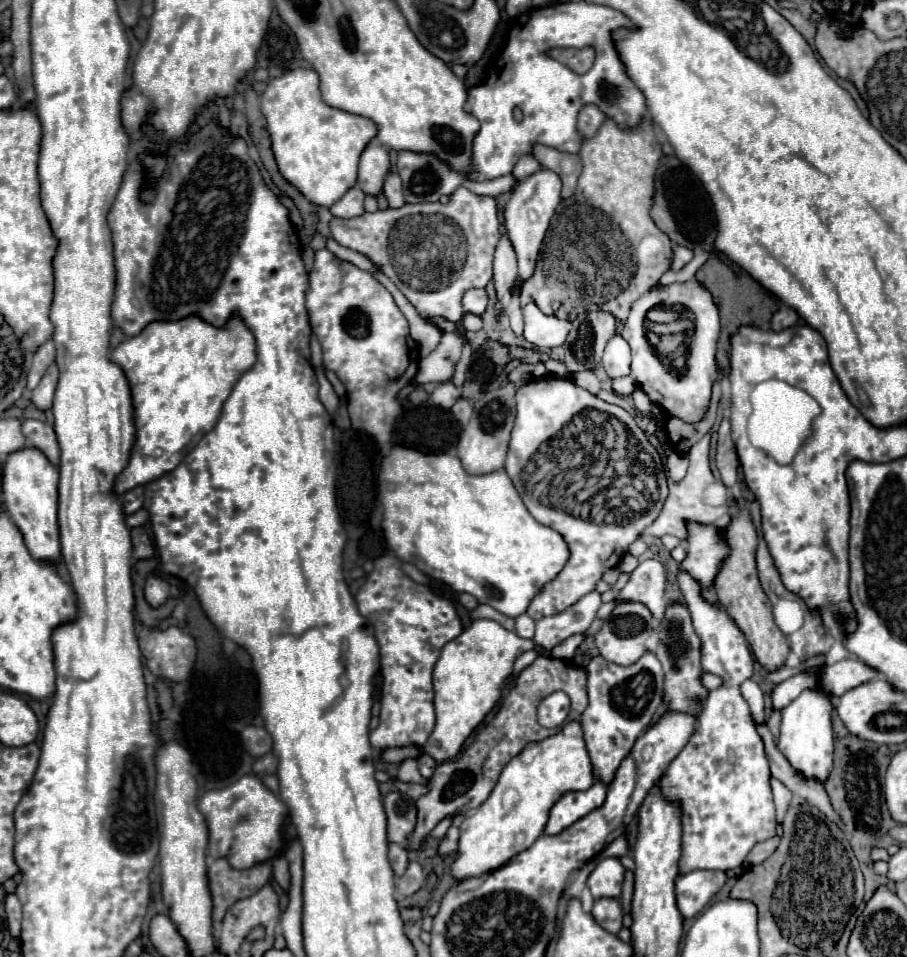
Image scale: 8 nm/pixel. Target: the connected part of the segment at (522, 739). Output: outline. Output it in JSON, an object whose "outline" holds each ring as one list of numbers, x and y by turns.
{"outline":[[538,655,536,661,532,665,528,665,518,675,514,689,502,701,494,719,476,735,474,743,464,751,464,755,456,761,440,763,430,779,422,779,422,783,424,781,430,783,430,791,416,801,418,821,416,821,416,829,412,831,412,835,406,841,406,849,410,849,410,851,422,849,424,839,436,827,436,823,440,819,444,819,448,815,456,815,456,813,468,813,470,809,480,807,488,799,492,789,496,787,496,781,498,781,502,769,506,767,506,763,512,757,516,757,524,749,526,743,542,741,558,731,558,729,544,729,536,719,536,707,540,705,540,701,556,691,564,691,572,701,570,721,580,719,580,713,584,713,584,709,588,705,586,671,580,667,574,667,568,661]]}

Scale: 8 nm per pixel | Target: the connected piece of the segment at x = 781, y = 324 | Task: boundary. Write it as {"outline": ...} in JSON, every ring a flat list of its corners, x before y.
{"outline":[[782,305,782,307,774,313,774,317,772,317,772,321,770,321,770,327,772,327,772,331,782,331,782,329,788,329,788,327,792,327,792,325,796,325,796,323,798,323,798,313,796,313,792,307]]}

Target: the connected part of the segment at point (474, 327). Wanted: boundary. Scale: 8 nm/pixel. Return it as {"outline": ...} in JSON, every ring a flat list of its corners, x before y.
{"outline":[[466,313,464,321,462,321,462,327,466,331,478,331,478,329,482,329,482,317,474,315,474,313]]}

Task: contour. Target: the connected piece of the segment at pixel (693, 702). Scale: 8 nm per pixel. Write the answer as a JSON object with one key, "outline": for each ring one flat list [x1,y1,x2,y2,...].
{"outline":[[670,605,666,609,664,621,658,625,658,635,660,635,660,645,656,651,656,657,660,659,664,673,666,673,666,683,664,683,664,703,672,711,684,711,698,715,702,711,702,703,708,695,708,691,700,685,698,677,702,673,700,667,700,639,692,629,690,621,690,611,686,605]]}

